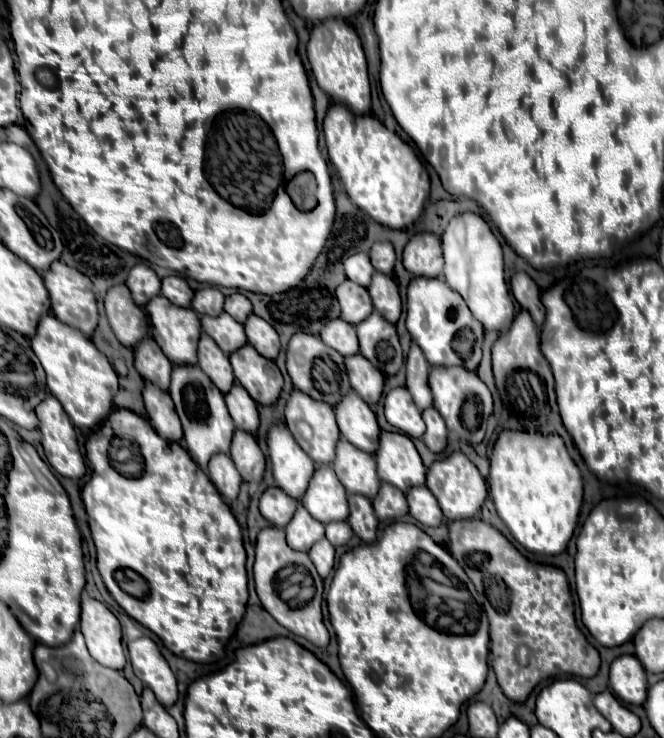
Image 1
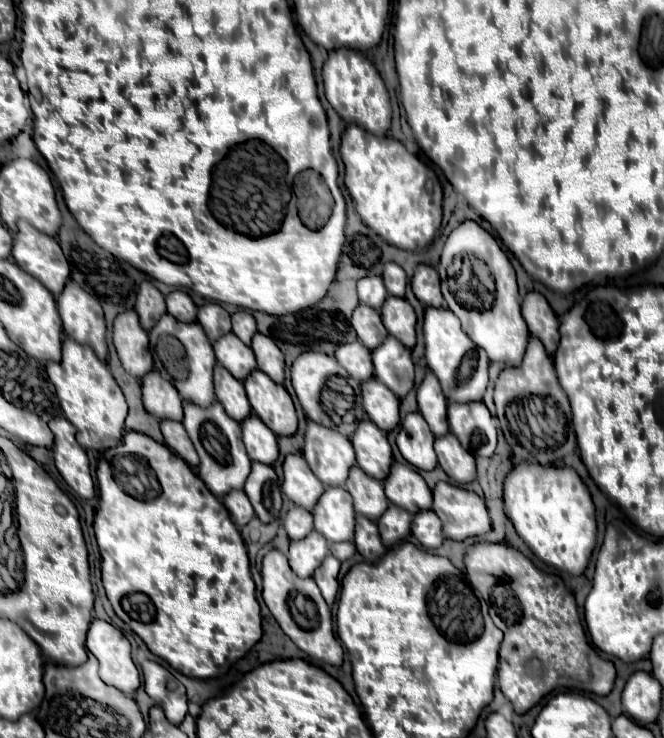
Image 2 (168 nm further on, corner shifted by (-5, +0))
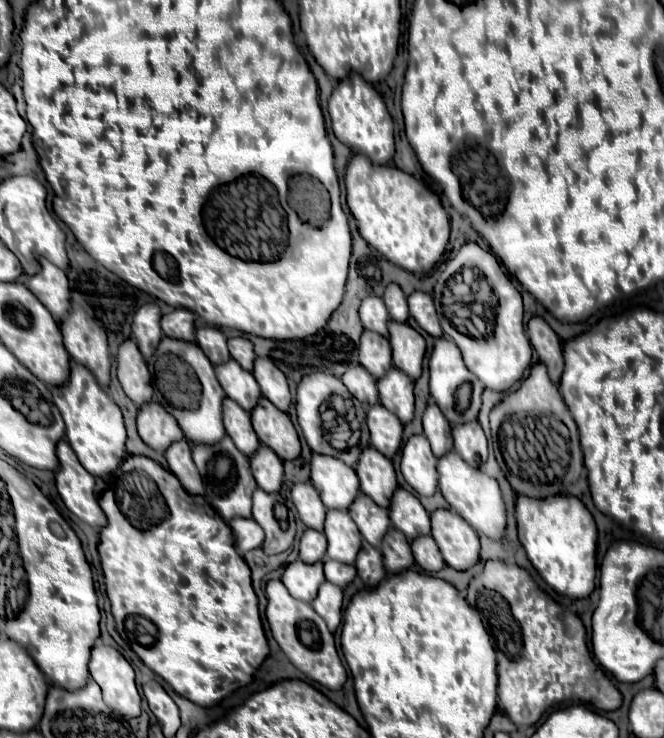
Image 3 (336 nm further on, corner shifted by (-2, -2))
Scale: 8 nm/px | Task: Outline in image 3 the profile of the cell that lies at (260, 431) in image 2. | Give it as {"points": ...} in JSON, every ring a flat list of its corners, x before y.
{"points":[[260,446,258,452,250,458,250,466,252,466,252,474,258,482,258,486,264,492,268,492,268,494,280,492,284,468,282,468,282,460,278,460,278,456,274,456,274,452,270,452,270,448]]}

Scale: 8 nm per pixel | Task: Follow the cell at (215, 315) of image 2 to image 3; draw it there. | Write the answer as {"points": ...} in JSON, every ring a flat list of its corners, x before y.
{"points":[[200,328,196,332,196,344,202,348,202,352,206,354,206,358,218,366,230,360,230,352,226,346,226,338,220,330,216,328]]}

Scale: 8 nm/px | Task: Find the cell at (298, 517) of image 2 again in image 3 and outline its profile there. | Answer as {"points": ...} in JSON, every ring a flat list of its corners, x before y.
{"points":[[304,530,302,538,300,538,300,560,306,564,316,564,320,560,324,560,326,556,326,536,322,532,314,532,314,530]]}

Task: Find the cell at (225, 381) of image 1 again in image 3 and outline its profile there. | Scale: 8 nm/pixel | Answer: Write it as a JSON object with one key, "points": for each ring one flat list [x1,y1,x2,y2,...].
{"points":[[226,400,224,426,226,426,226,434,232,438,234,446,244,456,252,458,260,446,260,440,252,428,250,416,246,416,246,412,242,412,242,408,238,408,238,404,234,404,232,400]]}

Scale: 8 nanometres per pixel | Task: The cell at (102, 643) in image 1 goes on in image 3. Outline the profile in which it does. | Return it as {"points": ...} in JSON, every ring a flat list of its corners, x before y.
{"points":[[112,646,94,648,90,658,90,676,100,686,104,702,120,718,138,718,142,698,134,684,134,670]]}

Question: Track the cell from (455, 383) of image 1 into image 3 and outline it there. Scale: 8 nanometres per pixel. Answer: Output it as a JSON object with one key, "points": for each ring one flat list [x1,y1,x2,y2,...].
{"points":[[478,420,470,424,458,424,452,430,452,436,454,436,454,450,462,456,462,460,466,460,466,464,474,468,480,468,482,464,486,464,488,440]]}

